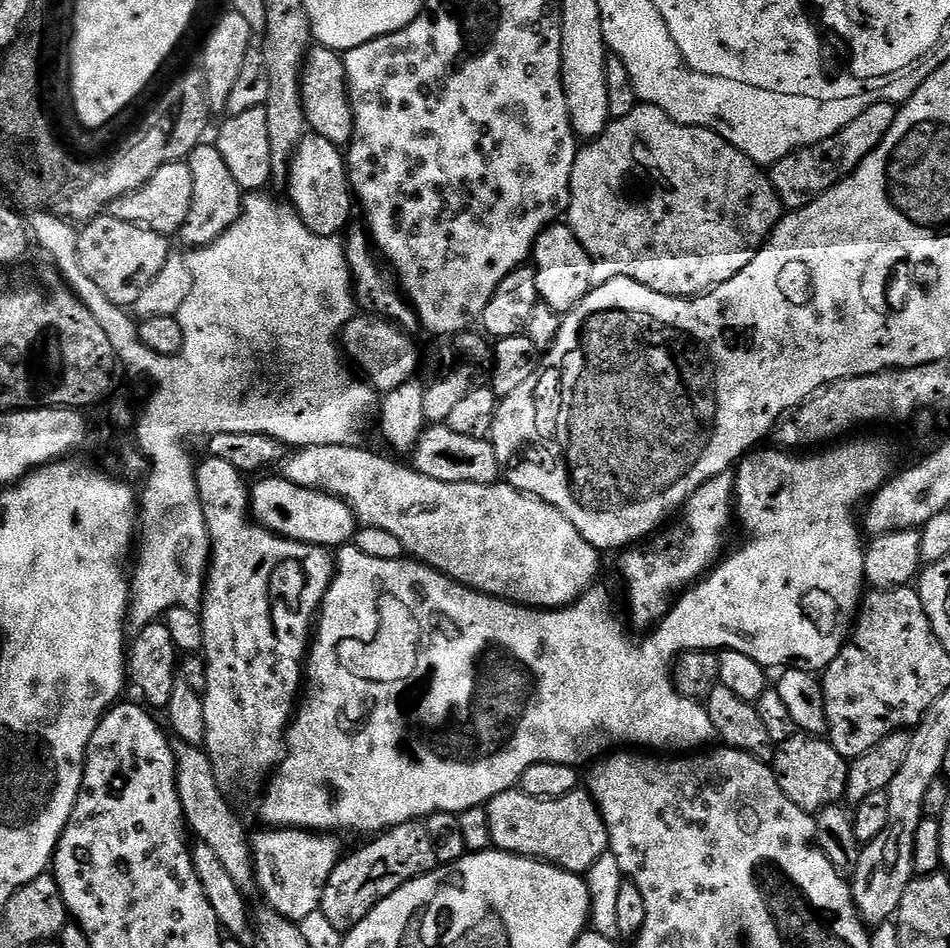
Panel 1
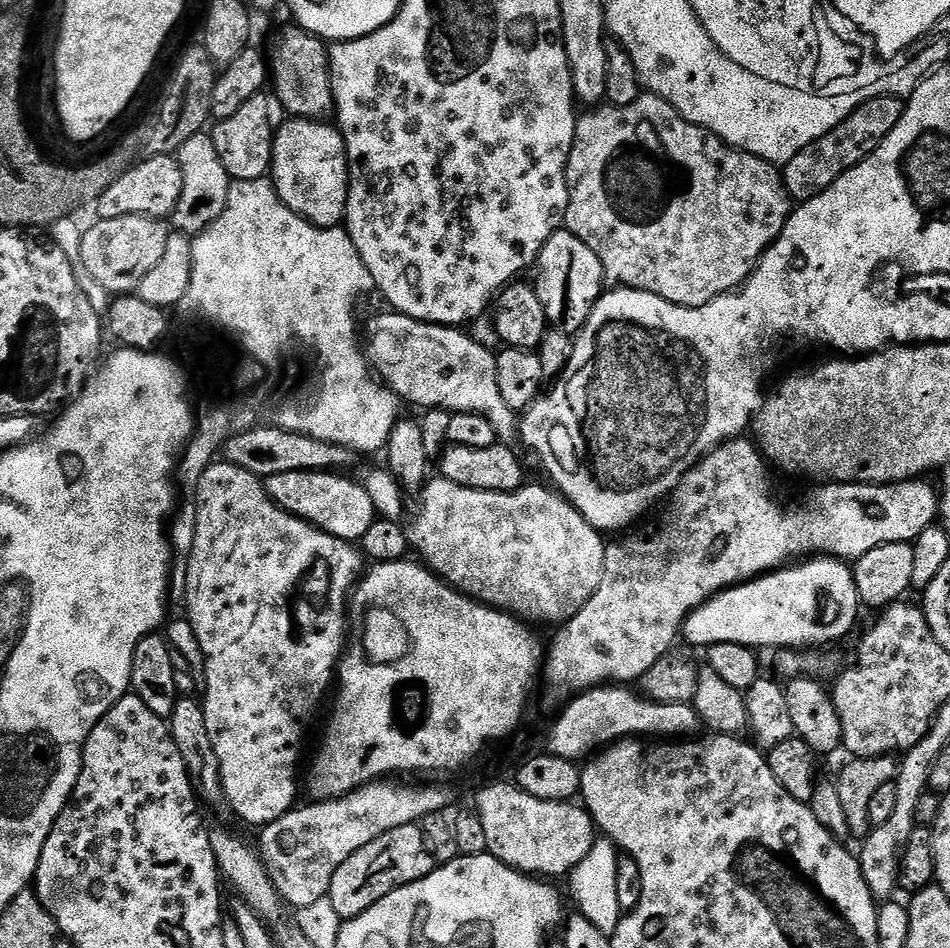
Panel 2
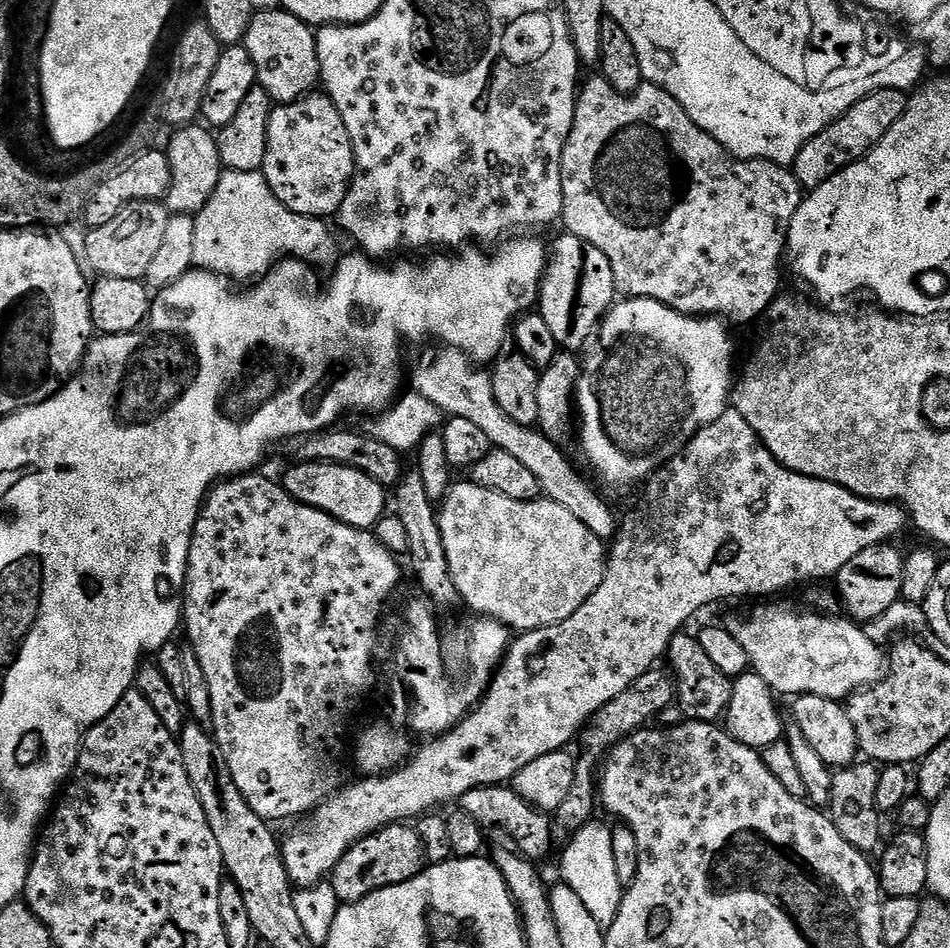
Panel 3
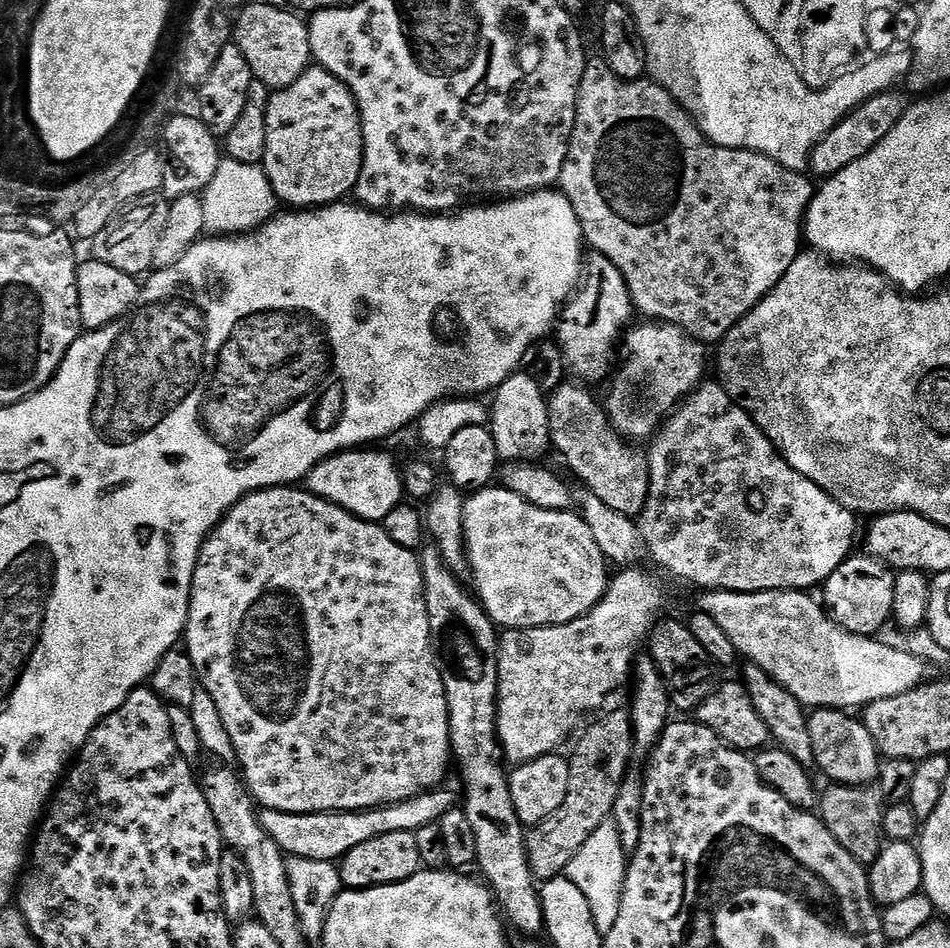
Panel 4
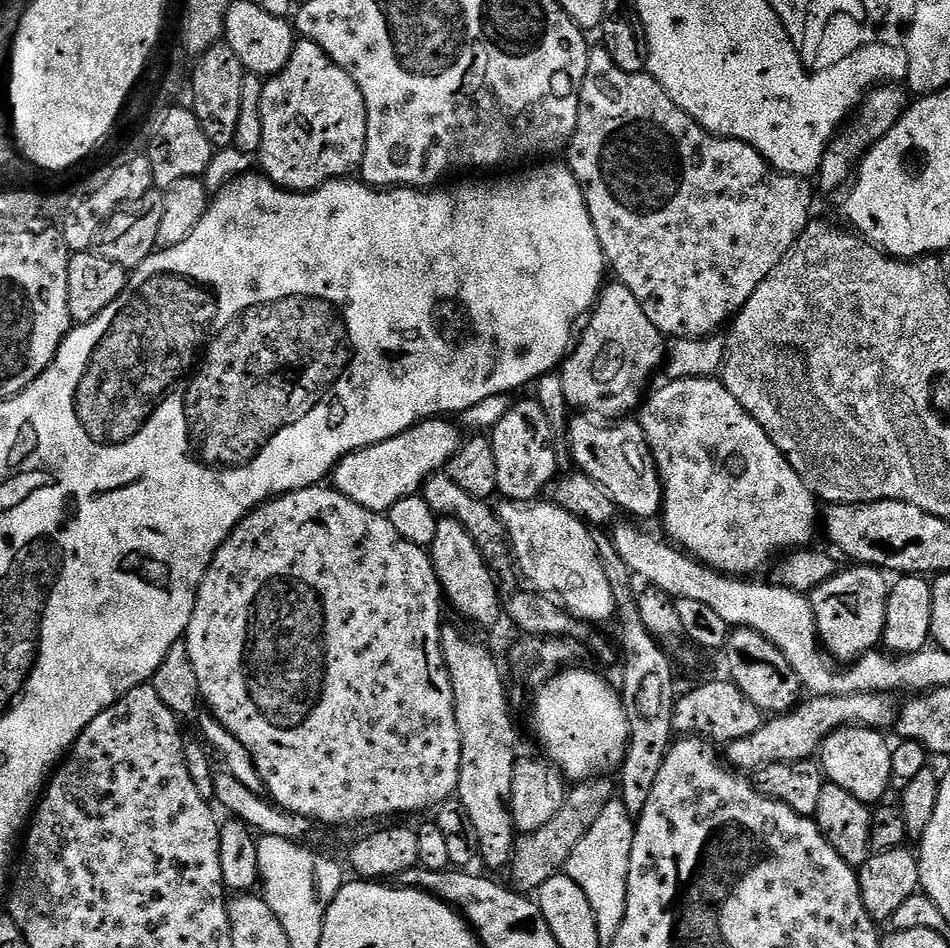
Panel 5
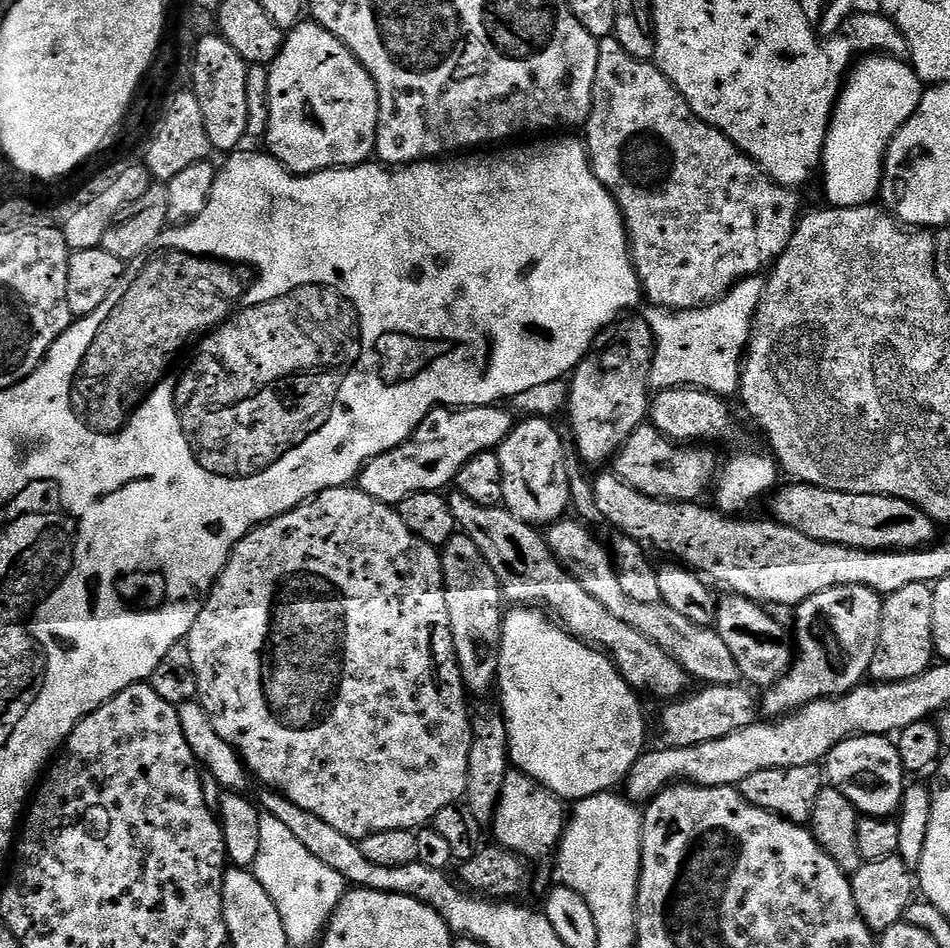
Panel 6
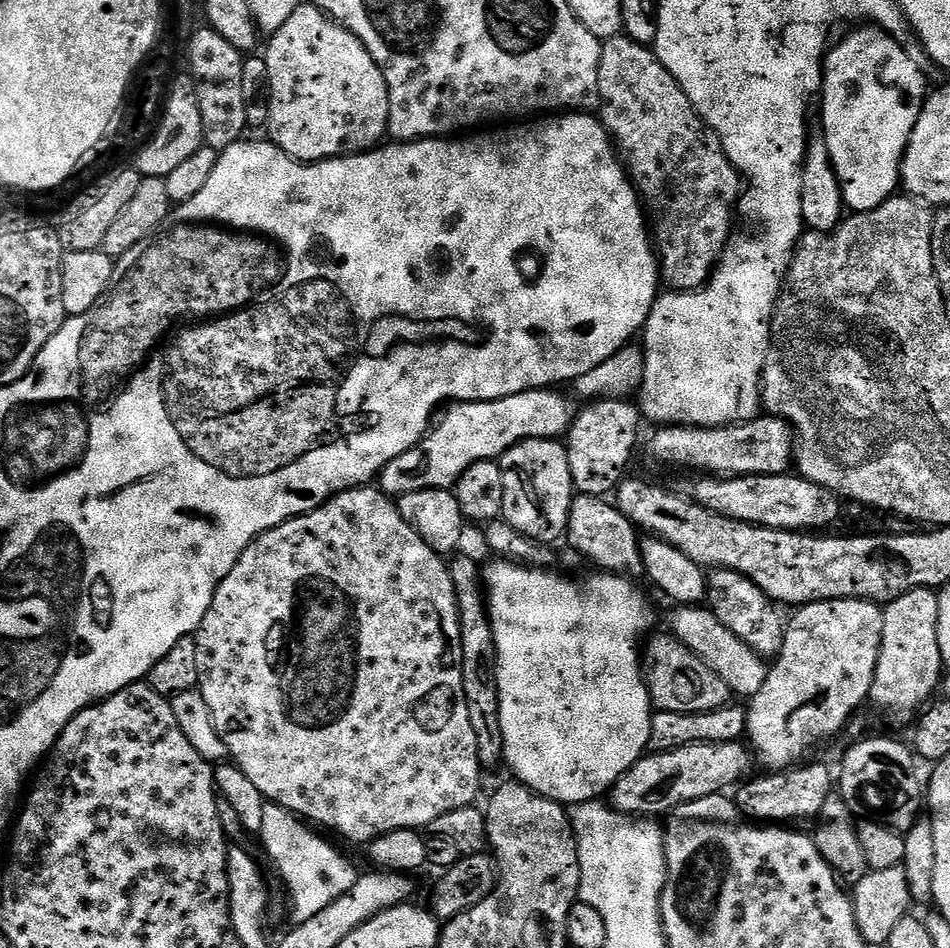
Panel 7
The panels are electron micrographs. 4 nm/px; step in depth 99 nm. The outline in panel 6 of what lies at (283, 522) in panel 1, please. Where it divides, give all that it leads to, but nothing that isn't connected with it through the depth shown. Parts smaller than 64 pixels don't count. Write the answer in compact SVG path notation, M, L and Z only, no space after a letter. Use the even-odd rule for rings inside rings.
M437 406L416 427L409 440L394 450L386 450L386 454L378 454L378 458L361 468L358 487L370 494L370 498L393 506L399 506L415 492L440 492L455 481L458 470L462 470L470 458L499 449L501 442L512 433L511 415L513 413L504 406L457 409Z

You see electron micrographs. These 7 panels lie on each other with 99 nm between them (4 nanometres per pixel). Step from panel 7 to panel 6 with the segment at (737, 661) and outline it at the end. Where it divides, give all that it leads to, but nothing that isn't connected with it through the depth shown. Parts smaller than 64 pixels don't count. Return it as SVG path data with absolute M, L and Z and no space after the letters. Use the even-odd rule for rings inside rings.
M565 518L559 524L553 524L547 529L546 543L553 556L568 569L570 575L582 584L586 594L590 594L606 606L606 610L626 626L632 626L638 630L638 634L644 634L650 638L650 642L658 642L666 654L675 656L676 661L688 671L693 681L701 680L704 686L717 688L731 688L741 683L738 662L734 662L734 656L726 647L726 642L716 632L715 627L699 628L694 622L682 618L682 614L670 610L665 604L639 604L630 602L626 594L622 594L622 586L618 586L616 570L612 563L609 549L604 548L587 532L589 530L583 523L572 518Z

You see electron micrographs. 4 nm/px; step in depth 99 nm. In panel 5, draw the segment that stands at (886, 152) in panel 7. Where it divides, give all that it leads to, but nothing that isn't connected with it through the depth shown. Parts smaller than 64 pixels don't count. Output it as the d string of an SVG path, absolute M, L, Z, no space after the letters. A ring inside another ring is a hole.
M877 86L873 88L859 105L858 111L855 113L855 116L857 115L856 121L854 121L855 116L851 121L851 124L853 123L852 129L845 136L843 134L837 135L829 144L828 152L824 156L824 161L818 173L819 191L821 188L824 192L838 191L837 193L839 193L853 179L854 169L861 157L900 121L901 116L909 107L910 100L904 97L905 89L903 87L901 87L902 89L892 87Z

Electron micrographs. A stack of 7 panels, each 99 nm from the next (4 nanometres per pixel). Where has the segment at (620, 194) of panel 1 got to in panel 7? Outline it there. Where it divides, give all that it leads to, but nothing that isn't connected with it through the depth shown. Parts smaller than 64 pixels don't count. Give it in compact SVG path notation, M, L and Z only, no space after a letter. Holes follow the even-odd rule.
M623 34L603 41L600 45L598 90L599 119L612 137L616 151L628 169L628 177L646 209L663 283L677 292L703 288L716 271L724 247L734 235L732 215L738 212L738 201L742 196L740 173L730 158L726 158L726 150L716 131L696 113L682 86L674 82L670 70L662 66L649 45L634 42Z

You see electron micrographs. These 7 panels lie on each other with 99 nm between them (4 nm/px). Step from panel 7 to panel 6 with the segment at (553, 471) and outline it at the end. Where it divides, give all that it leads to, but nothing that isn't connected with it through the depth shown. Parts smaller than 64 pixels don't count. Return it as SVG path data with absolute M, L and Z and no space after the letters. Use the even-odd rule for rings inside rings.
M548 418L521 419L496 452L502 470L503 507L508 508L514 518L533 526L559 524L570 508L562 436L552 424L555 423Z

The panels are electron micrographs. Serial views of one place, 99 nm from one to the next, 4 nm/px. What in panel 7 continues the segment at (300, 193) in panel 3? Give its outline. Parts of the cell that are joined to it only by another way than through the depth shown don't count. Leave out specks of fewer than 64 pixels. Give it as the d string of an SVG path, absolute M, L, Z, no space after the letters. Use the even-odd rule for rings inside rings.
M305 2L290 14L290 19L282 25L282 30L271 33L268 44L268 52L263 53L264 61L268 67L268 126L266 136L271 143L280 147L290 158L301 160L303 164L316 164L319 160L335 160L337 156L355 156L361 152L369 151L381 143L388 136L388 119L390 118L390 90L378 62L362 46L359 38L350 30L346 30L343 24L333 20L331 16L317 8L315 3Z

